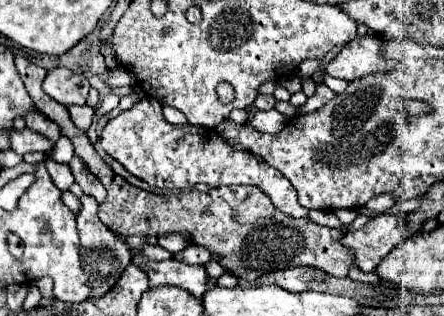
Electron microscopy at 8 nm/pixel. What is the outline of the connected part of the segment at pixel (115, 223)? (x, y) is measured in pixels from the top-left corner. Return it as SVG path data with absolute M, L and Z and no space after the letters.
M31 61L29 65L17 65L17 69L37 111L59 125L61 135L69 137L69 141L73 143L75 155L107 189L107 203L99 207L99 221L103 221L103 225L107 225L111 231L119 235L141 233L155 237L169 233L183 233L189 237L193 245L205 247L213 257L221 259L219 265L225 267L225 271L251 283L265 273L289 269L289 267L315 267L331 277L347 277L353 265L353 257L349 255L349 249L341 245L341 237L343 237L341 229L317 225L309 217L305 219L287 217L285 213L279 213L279 209L273 207L271 199L265 193L261 193L257 187L231 185L209 191L189 191L189 193L181 191L177 195L153 195L129 185L123 177L115 175L105 165L105 161L97 155L97 151L89 143L87 135L73 125L67 107L59 105L57 101L53 101L43 93L41 83L47 75L47 69L37 67Z

